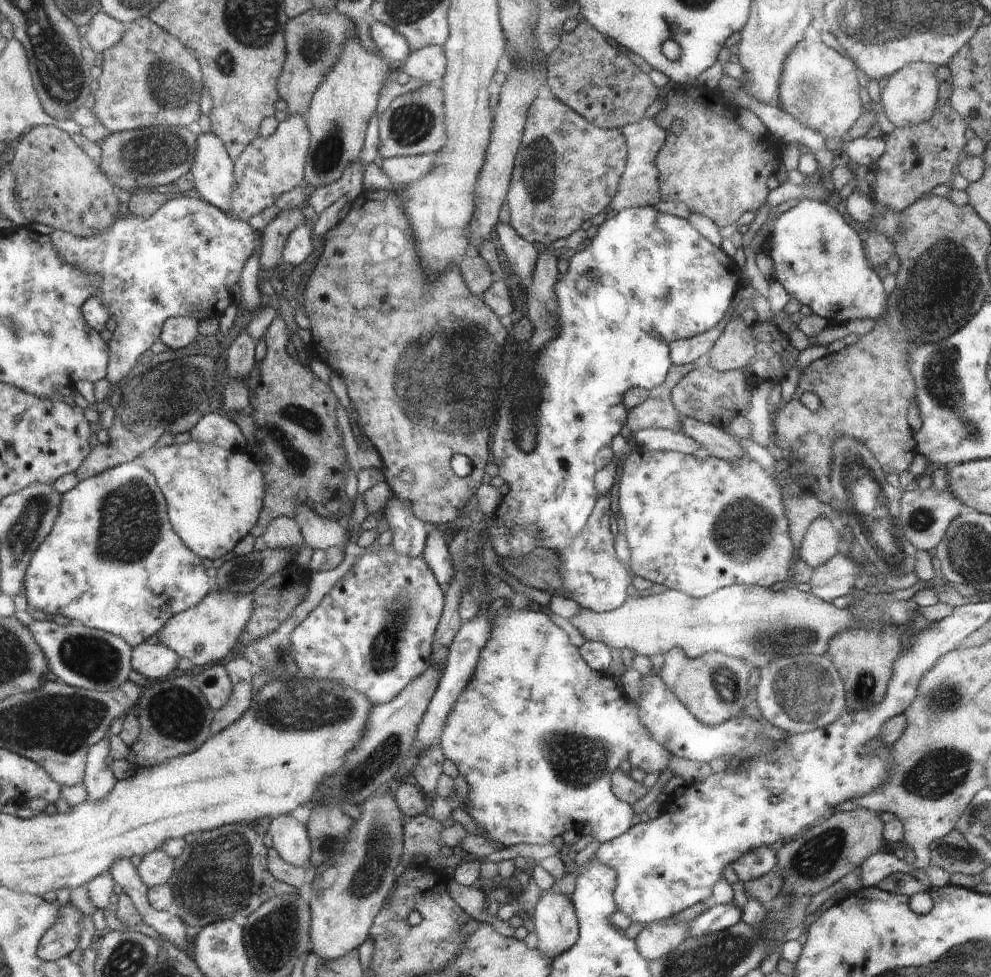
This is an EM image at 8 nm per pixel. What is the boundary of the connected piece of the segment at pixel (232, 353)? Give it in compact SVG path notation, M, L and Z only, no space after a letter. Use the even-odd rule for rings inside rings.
M244 329L237 339L231 344L228 350L229 376L231 378L242 378L248 380L250 373L257 368L254 361L254 348L256 348L257 340L253 340L248 334L248 330Z

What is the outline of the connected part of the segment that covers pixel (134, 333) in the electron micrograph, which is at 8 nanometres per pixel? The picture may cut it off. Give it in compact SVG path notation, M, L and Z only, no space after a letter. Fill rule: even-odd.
M201 196L173 197L152 218L138 214L120 215L115 227L100 236L84 238L65 230L51 234L56 248L70 264L96 272L102 276L100 290L96 297L102 298L104 304L112 310L113 319L117 321L111 345L111 367L108 380L116 388L123 386L132 375L132 370L140 362L140 356L146 354L163 338L163 328L172 317L192 317L198 321L222 317L225 310L236 304L232 287L241 282L246 272L248 258L261 246L258 238L260 231L248 224L248 221L233 219L226 211L205 201Z

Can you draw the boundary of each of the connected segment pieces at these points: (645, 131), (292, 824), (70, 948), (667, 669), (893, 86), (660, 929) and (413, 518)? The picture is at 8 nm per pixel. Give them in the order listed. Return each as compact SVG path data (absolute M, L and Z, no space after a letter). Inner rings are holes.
M652 118L640 120L638 124L629 124L621 128L626 137L630 157L627 159L626 170L623 172L622 182L619 183L618 194L611 200L611 213L623 211L624 208L636 206L652 207L664 201L663 189L659 185L659 169L656 158L666 144L666 130Z
M278 815L272 818L267 833L272 836L276 852L290 866L312 866L312 854L307 827L300 821L288 815Z
M72 902L62 906L60 922L43 938L39 956L45 961L57 961L70 956L76 948L80 948L80 932L82 932L82 912Z
M680 648L665 654L660 666L661 679L675 695L690 709L696 720L708 726L718 726L731 718L738 718L748 700L740 700L738 696L738 680L736 674L726 666L710 668L702 658L688 658Z
M912 62L889 76L886 86L881 89L881 101L878 108L883 110L886 118L894 126L906 128L906 126L922 124L932 118L938 102L936 70L938 70L936 64Z
M664 919L643 927L635 938L644 960L658 960L670 952L674 952L684 939L688 930L687 922L672 922Z
M392 496L383 512L392 532L392 548L404 556L422 557L427 547L428 524L412 512L411 504Z

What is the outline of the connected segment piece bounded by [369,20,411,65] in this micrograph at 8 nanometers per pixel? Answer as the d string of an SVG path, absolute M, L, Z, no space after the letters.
M374 20L370 24L369 36L378 47L378 50L386 58L389 58L393 65L398 64L400 60L404 60L411 53L408 40L396 30L392 30L390 26L382 24L382 22Z

